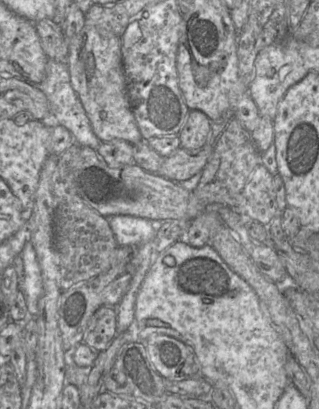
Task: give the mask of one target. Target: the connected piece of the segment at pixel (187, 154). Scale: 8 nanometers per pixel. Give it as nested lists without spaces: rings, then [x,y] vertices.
[[[208,145],[194,150],[179,147],[164,158],[157,174],[174,182],[188,180],[203,170],[212,150],[213,148]]]

